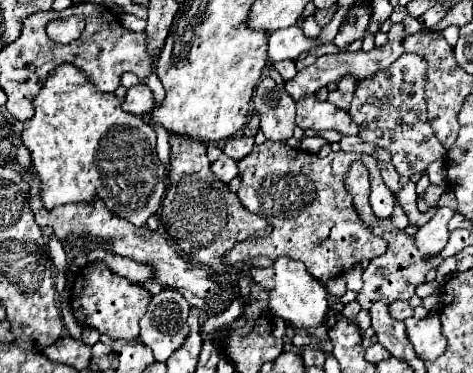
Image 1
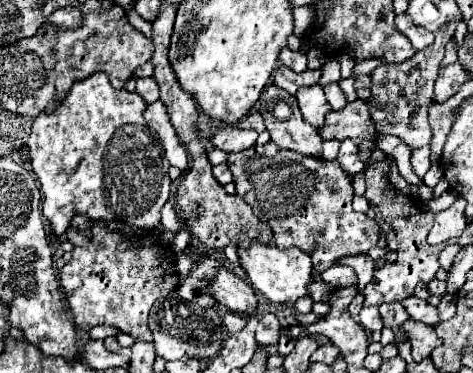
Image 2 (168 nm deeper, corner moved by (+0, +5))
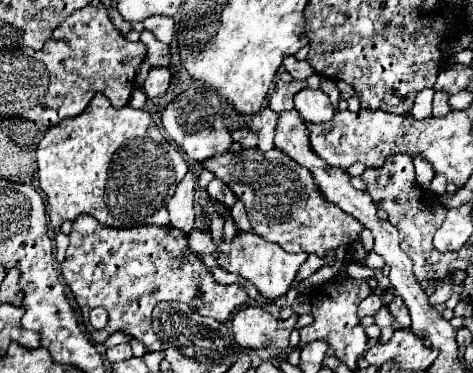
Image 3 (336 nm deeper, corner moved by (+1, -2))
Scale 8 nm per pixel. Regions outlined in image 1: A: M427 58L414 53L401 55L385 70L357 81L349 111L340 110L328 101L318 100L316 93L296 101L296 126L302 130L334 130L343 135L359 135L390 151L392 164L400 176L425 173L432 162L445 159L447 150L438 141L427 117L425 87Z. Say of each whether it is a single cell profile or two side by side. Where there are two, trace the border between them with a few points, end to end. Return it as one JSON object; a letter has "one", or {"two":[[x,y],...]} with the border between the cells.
{"A":{"two":[[349,111],[351,119],[358,127],[359,134]]}}

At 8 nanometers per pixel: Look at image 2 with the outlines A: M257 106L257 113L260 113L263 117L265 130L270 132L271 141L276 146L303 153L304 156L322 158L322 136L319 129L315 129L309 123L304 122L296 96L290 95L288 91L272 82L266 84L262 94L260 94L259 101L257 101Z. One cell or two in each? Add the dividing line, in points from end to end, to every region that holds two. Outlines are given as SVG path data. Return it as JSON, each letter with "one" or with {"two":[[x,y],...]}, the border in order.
{"A":"one"}

